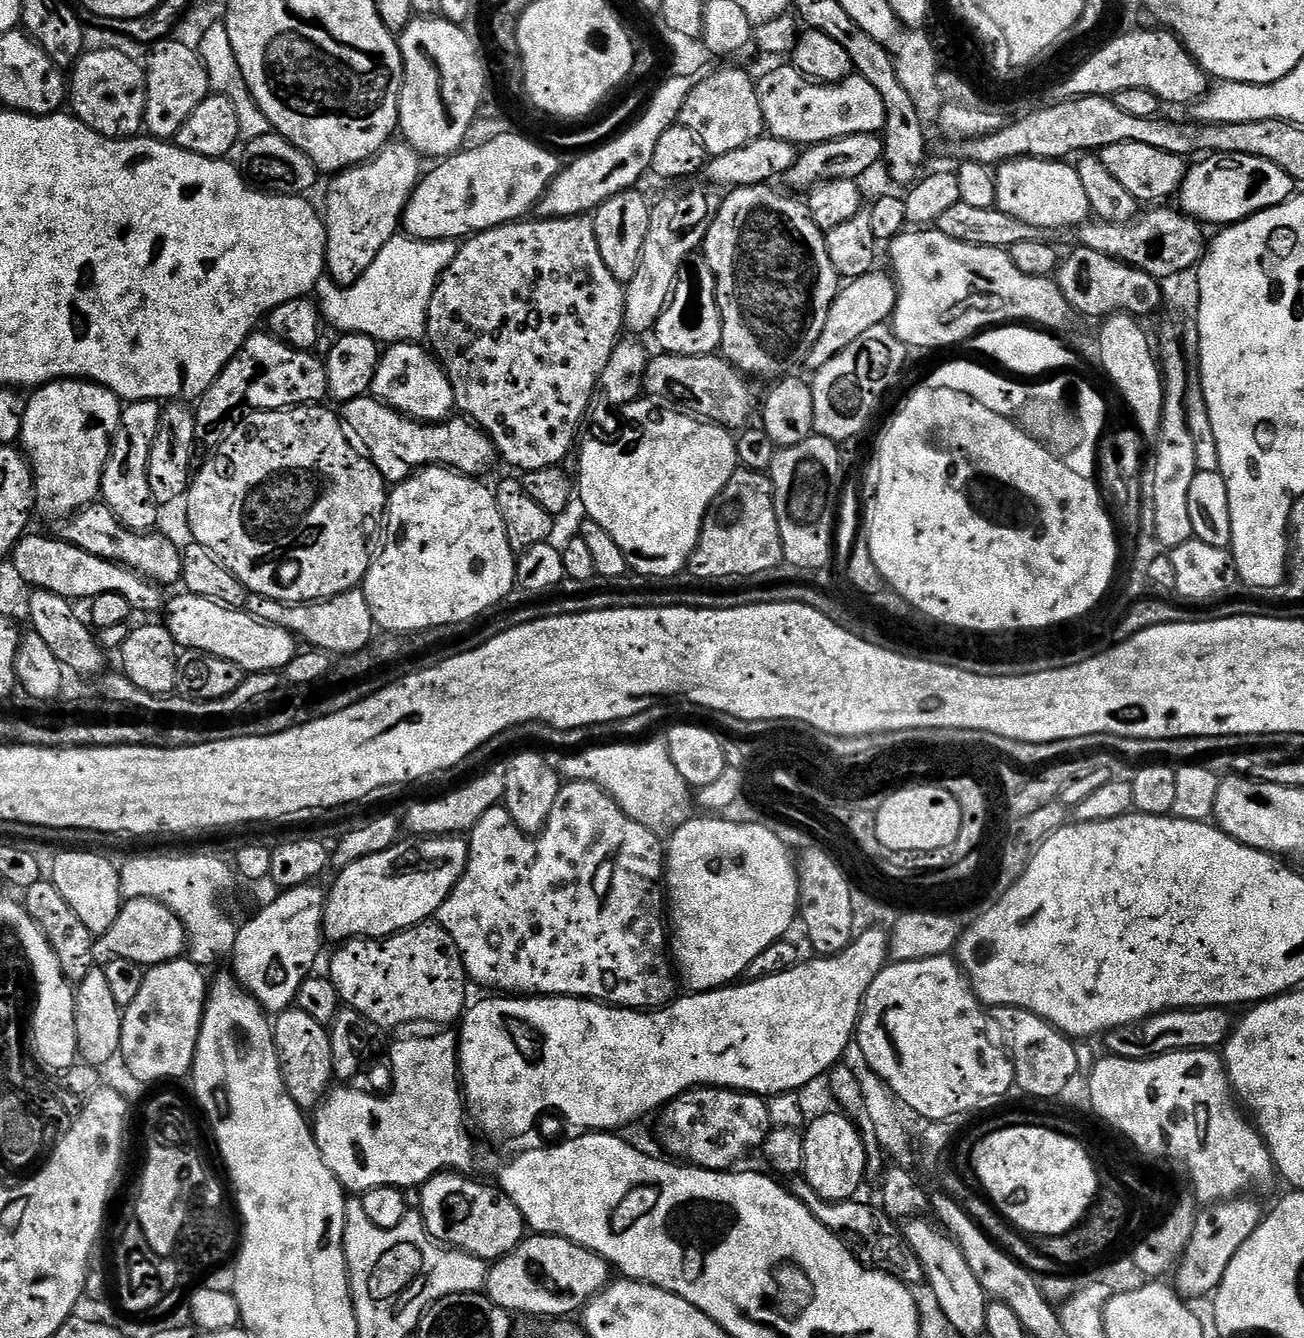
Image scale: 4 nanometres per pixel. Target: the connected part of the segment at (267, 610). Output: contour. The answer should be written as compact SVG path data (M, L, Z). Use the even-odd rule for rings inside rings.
M360 590L344 592L329 600L318 600L311 604L283 604L265 596L249 595L246 611L257 616L264 624L284 628L303 643L305 640L309 649L327 652L336 658L362 650L374 638L370 602L366 602L363 591Z

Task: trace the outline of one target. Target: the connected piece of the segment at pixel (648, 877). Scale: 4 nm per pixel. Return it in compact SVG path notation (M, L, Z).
M585 780L561 783L554 810L550 810L548 823L535 835L523 832L510 818L507 808L497 806L486 810L473 826L468 840L468 861L464 876L442 902L438 913L441 928L454 938L458 946L468 979L473 985L497 988L500 994L535 994L538 996L578 996L581 1000L599 1000L605 1004L637 1010L655 1010L671 1004L677 995L678 976L670 955L670 936L666 931L666 848L661 837L651 832L642 822L634 822L596 784Z

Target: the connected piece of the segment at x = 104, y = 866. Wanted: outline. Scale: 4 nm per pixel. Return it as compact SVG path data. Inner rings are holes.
M60 852L55 853L52 884L58 886L58 894L66 898L70 910L78 914L82 926L92 932L93 937L100 938L118 918L122 905L120 894L120 870L104 856L96 852Z

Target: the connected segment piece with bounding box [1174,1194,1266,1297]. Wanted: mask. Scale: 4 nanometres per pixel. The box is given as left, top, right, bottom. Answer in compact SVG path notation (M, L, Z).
M1244 1194L1237 1199L1205 1207L1199 1213L1193 1237L1190 1238L1184 1256L1174 1269L1175 1287L1185 1297L1211 1297L1217 1286L1224 1281L1226 1266L1230 1266L1234 1254L1238 1254L1238 1250L1242 1250L1242 1242L1246 1242L1246 1238L1250 1238L1250 1234L1254 1234L1254 1230L1265 1218L1266 1208L1263 1208L1258 1201L1251 1200L1252 1198L1251 1195Z

